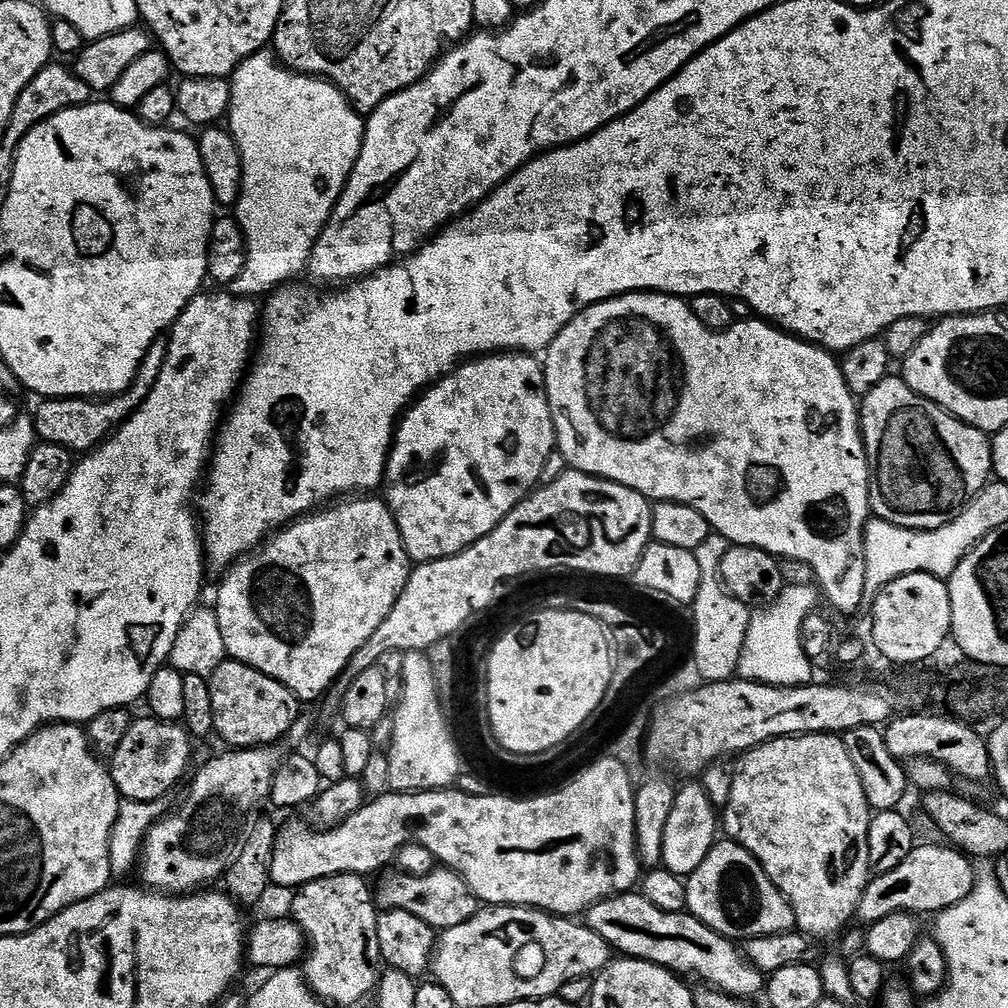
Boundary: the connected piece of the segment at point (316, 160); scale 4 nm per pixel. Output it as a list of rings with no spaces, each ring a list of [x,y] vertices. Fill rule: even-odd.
[[[268,50],[256,52],[250,58],[246,58],[246,62],[242,62],[232,73],[230,83],[232,98],[231,107],[226,115],[226,124],[232,133],[232,137],[236,140],[236,145],[242,158],[242,166],[244,167],[244,181],[240,191],[240,201],[234,206],[234,218],[239,222],[246,238],[248,261],[246,266],[242,266],[242,274],[238,274],[238,278],[234,278],[234,282],[230,282],[226,288],[234,296],[260,298],[260,295],[263,297],[265,294],[295,281],[292,279],[299,272],[303,273],[307,269],[308,259],[312,256],[314,246],[318,242],[322,230],[328,225],[328,219],[332,217],[332,211],[336,209],[338,198],[358,162],[358,154],[364,145],[364,125],[366,120],[344,97],[343,90],[336,87],[335,84],[331,84],[328,80],[322,80],[319,76],[305,76],[302,72],[293,72],[285,68],[283,64],[278,62],[277,57]]]

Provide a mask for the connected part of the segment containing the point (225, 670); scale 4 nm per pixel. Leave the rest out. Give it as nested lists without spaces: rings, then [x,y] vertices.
[[[227,658],[214,670],[207,681],[208,704],[212,707],[212,724],[233,749],[262,748],[275,745],[276,740],[287,737],[301,719],[301,701],[286,686],[274,678],[246,666],[242,662]]]

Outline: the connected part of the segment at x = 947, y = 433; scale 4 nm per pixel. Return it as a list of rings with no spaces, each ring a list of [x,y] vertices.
[[[890,374],[885,380],[878,382],[878,386],[874,386],[874,390],[870,390],[870,394],[863,396],[859,409],[860,433],[864,436],[864,449],[868,455],[868,469],[872,475],[870,478],[871,515],[875,519],[894,522],[894,526],[902,526],[903,528],[917,528],[918,530],[941,528],[942,526],[946,526],[946,522],[958,518],[958,514],[962,514],[964,507],[990,483],[990,477],[993,475],[993,471],[992,442],[989,433],[980,432],[974,426],[970,426],[966,422],[959,420],[958,417],[951,416],[944,408],[940,408],[934,402],[930,402],[925,396],[920,396],[899,375]]]

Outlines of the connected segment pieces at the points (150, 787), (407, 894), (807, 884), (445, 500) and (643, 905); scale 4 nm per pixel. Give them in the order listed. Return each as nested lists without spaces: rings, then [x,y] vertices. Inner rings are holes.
[[[133,719],[122,746],[110,757],[112,781],[121,797],[126,800],[157,800],[164,798],[168,791],[179,782],[192,758],[192,740],[179,723],[171,720]]]
[[[437,866],[423,876],[405,876],[395,874],[388,876],[374,892],[374,900],[381,909],[406,910],[406,914],[414,914],[414,918],[422,918],[432,928],[443,930],[462,926],[478,911],[478,901],[470,886],[452,869]]]
[[[815,732],[809,736],[783,736],[777,740],[767,740],[749,752],[739,757],[740,765],[732,772],[732,789],[727,804],[722,808],[722,828],[726,831],[727,839],[735,844],[741,844],[766,870],[770,882],[778,886],[778,890],[790,902],[794,910],[796,928],[813,941],[828,940],[839,937],[853,923],[856,908],[862,902],[862,894],[866,890],[870,879],[870,846],[868,845],[868,831],[874,815],[866,802],[866,790],[862,790],[862,778],[858,778],[858,770],[854,770],[854,762],[850,754],[846,754],[846,746],[839,735],[827,732]]]
[[[489,354],[473,358],[455,368],[447,376],[437,380],[427,389],[400,417],[394,439],[392,451],[388,453],[388,467],[386,469],[386,503],[393,518],[396,519],[398,530],[402,534],[402,542],[408,551],[409,561],[416,564],[429,564],[432,560],[441,560],[447,556],[457,556],[464,552],[474,542],[478,542],[486,534],[490,534],[517,506],[539,485],[539,474],[542,466],[546,466],[546,458],[557,451],[554,418],[550,414],[550,402],[544,385],[544,366],[532,354]]]
[[[639,891],[623,892],[620,896],[598,902],[588,909],[586,923],[590,930],[606,938],[609,949],[616,951],[617,948],[620,951],[617,953],[625,957],[649,960],[677,974],[693,972],[707,987],[717,988],[745,1002],[765,991],[765,973],[758,971],[728,937],[718,934],[687,910],[678,914],[658,910],[658,906],[646,902]]]

